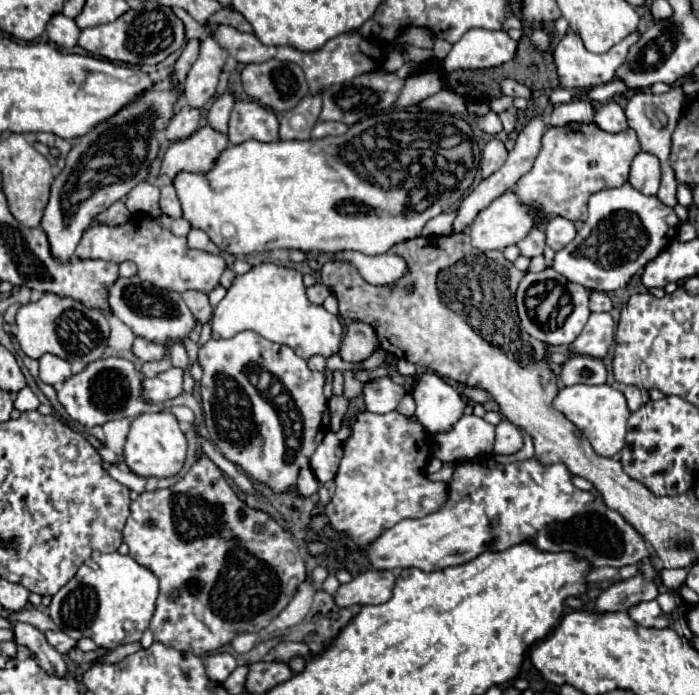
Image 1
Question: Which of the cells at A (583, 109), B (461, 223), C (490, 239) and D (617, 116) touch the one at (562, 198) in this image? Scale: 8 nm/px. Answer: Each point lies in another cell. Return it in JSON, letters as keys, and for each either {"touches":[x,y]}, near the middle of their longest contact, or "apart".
{"A":{"touches":[573,122]},"B":{"touches":[534,159]},"C":{"touches":[528,207]},"D":{"touches":[607,130]}}

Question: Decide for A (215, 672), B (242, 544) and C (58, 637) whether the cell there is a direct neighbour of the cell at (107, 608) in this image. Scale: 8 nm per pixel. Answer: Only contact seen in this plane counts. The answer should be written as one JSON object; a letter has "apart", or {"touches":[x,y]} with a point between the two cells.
{"A":"apart","B":{"touches":[158,587]},"C":{"touches":[67,634]}}

